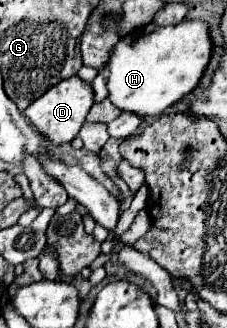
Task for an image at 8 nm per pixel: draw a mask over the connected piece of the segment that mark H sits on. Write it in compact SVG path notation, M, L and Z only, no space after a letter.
M185 19L171 27L159 27L155 23L139 27L131 31L131 35L121 37L111 51L111 59L107 63L109 101L117 109L139 117L161 115L169 105L197 87L209 57L211 39L207 33L207 23L203 21Z

